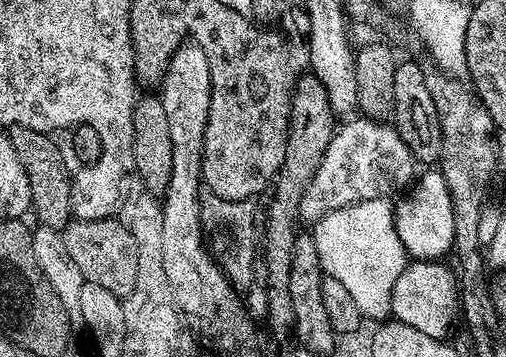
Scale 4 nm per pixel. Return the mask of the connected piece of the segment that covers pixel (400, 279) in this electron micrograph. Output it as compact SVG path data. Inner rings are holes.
M414 260L397 277L390 293L390 311L397 322L408 324L418 332L433 339L444 340L457 319L460 306L460 290L457 277L438 260Z

